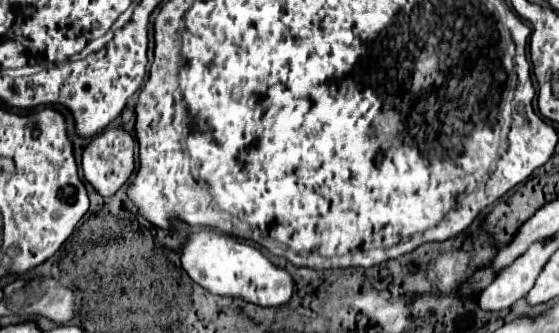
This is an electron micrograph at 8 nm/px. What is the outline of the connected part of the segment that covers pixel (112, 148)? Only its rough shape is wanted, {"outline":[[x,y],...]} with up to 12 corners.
{"outline":[[106,128],[82,154],[84,178],[102,196],[126,184],[134,138]]}

